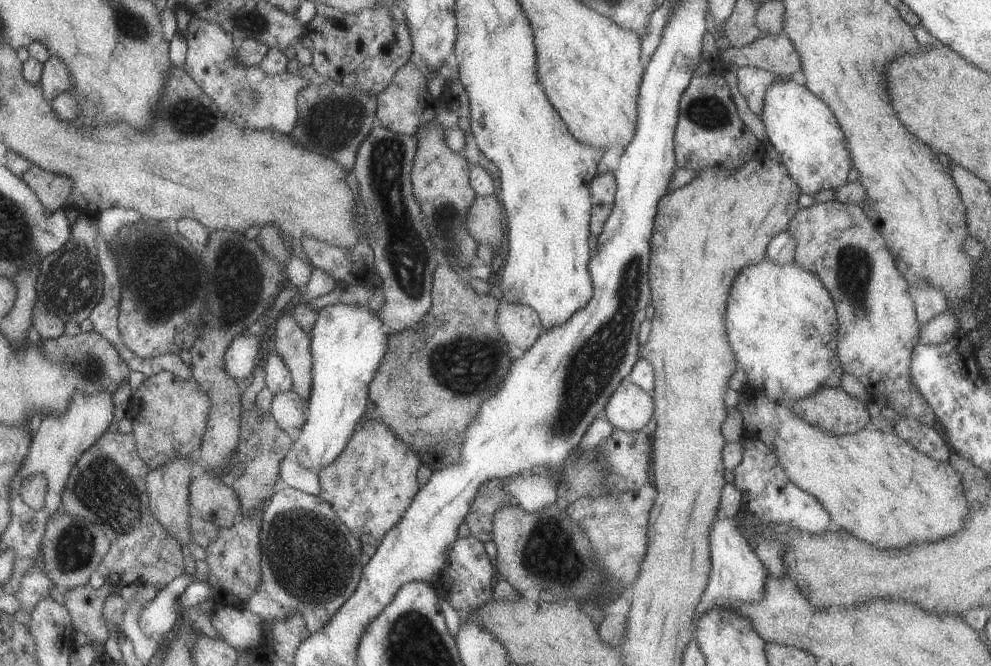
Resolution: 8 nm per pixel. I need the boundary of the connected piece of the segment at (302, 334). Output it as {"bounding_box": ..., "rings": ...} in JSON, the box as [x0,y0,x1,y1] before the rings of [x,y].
{"bounding_box":[272,313,311,401],"rings":[[[281,313],[272,323],[272,351],[289,369],[292,391],[307,401],[311,390],[310,335],[297,324],[292,313]]]}

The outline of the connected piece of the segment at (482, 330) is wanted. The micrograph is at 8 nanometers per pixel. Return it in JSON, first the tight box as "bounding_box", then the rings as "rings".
{"bounding_box":[365,264,513,471],"rings":[[[438,264],[432,274],[432,303],[429,310],[421,317],[418,325],[413,328],[400,330],[399,332],[387,332],[386,337],[388,343],[385,354],[377,367],[374,378],[368,384],[365,418],[383,423],[397,438],[401,439],[411,449],[411,452],[414,452],[420,458],[421,463],[427,464],[432,471],[437,471],[458,462],[460,450],[465,440],[465,428],[467,428],[467,424],[473,420],[473,416],[477,416],[480,407],[479,404],[497,390],[497,380],[501,382],[509,372],[509,366],[513,358],[509,356],[509,352],[507,352],[508,343],[502,338],[495,324],[496,308],[500,303],[501,300],[497,296],[477,294],[469,285],[468,278],[459,275],[449,265]]]}

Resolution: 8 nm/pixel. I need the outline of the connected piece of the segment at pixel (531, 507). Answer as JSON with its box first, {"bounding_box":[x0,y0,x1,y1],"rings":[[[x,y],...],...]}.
{"bounding_box":[504,475,559,514],"rings":[[[517,475],[507,478],[504,482],[504,489],[517,498],[517,506],[526,513],[535,514],[546,506],[559,503],[555,493],[557,485],[550,481],[545,475]]]}

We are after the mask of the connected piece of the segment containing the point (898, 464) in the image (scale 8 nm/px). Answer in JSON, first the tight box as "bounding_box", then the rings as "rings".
{"bounding_box":[737,385,968,548],"rings":[[[746,385],[737,408],[747,426],[747,436],[757,437],[772,450],[781,468],[795,486],[814,496],[830,519],[855,538],[877,548],[903,548],[915,542],[933,542],[959,532],[968,518],[968,504],[961,475],[949,464],[933,460],[901,440],[894,432],[863,430],[852,435],[832,435],[811,426],[792,412],[790,403],[768,399]]]}

